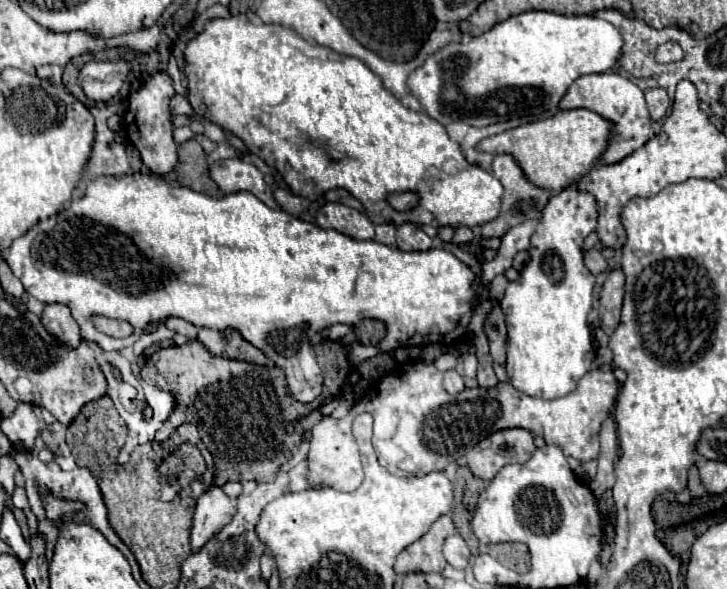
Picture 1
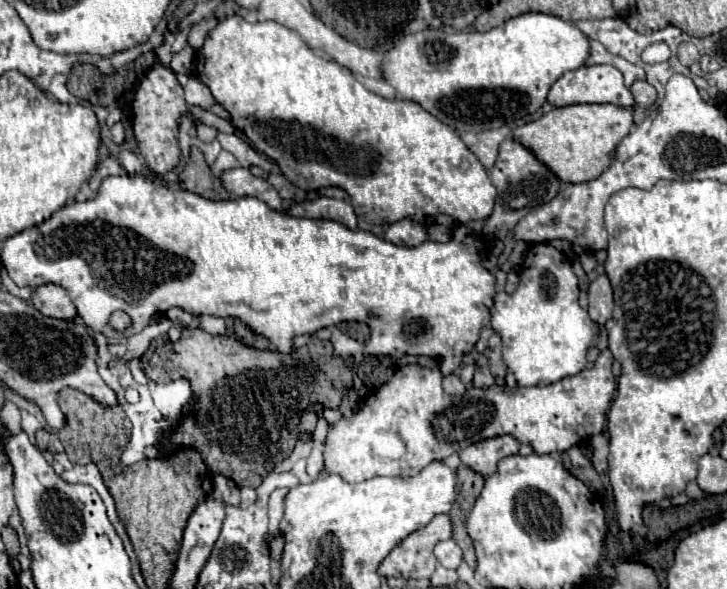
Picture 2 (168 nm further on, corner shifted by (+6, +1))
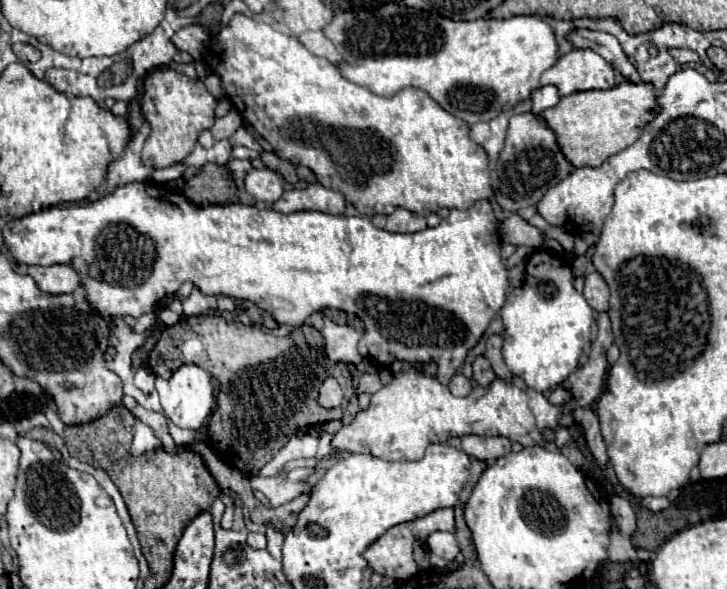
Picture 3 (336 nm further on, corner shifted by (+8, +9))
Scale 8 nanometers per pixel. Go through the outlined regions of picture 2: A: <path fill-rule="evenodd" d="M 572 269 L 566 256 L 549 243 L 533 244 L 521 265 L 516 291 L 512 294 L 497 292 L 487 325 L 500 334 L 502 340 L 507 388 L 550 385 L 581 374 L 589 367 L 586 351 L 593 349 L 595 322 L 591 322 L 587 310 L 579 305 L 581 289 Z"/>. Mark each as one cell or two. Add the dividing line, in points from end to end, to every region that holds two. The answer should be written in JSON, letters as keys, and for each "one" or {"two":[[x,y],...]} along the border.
{"A":"one"}

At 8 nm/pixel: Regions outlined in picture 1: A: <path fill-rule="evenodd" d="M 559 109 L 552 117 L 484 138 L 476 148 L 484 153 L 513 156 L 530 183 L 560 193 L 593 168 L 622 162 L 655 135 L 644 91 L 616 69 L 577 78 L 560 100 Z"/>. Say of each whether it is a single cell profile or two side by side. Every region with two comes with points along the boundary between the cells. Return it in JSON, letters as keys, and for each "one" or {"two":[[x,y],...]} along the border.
{"A":{"two":[[560,111],[581,106],[595,111],[609,123],[609,137],[596,160],[598,165]]}}

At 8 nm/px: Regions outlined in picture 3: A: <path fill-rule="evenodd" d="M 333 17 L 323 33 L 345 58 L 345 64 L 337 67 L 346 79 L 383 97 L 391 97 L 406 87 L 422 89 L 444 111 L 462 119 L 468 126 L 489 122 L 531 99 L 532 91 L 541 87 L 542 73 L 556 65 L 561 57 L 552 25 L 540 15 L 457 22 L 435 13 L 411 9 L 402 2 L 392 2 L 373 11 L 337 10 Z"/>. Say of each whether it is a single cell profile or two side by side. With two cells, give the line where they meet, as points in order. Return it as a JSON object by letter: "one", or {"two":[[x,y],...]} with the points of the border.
{"A":"one"}

